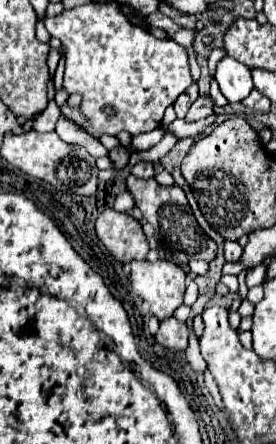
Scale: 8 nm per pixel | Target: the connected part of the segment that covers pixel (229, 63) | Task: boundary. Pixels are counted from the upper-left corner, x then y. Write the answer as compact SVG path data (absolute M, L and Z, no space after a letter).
M230 56L220 60L216 68L216 80L220 84L222 94L228 98L228 102L244 100L244 96L248 96L254 88L250 70Z

